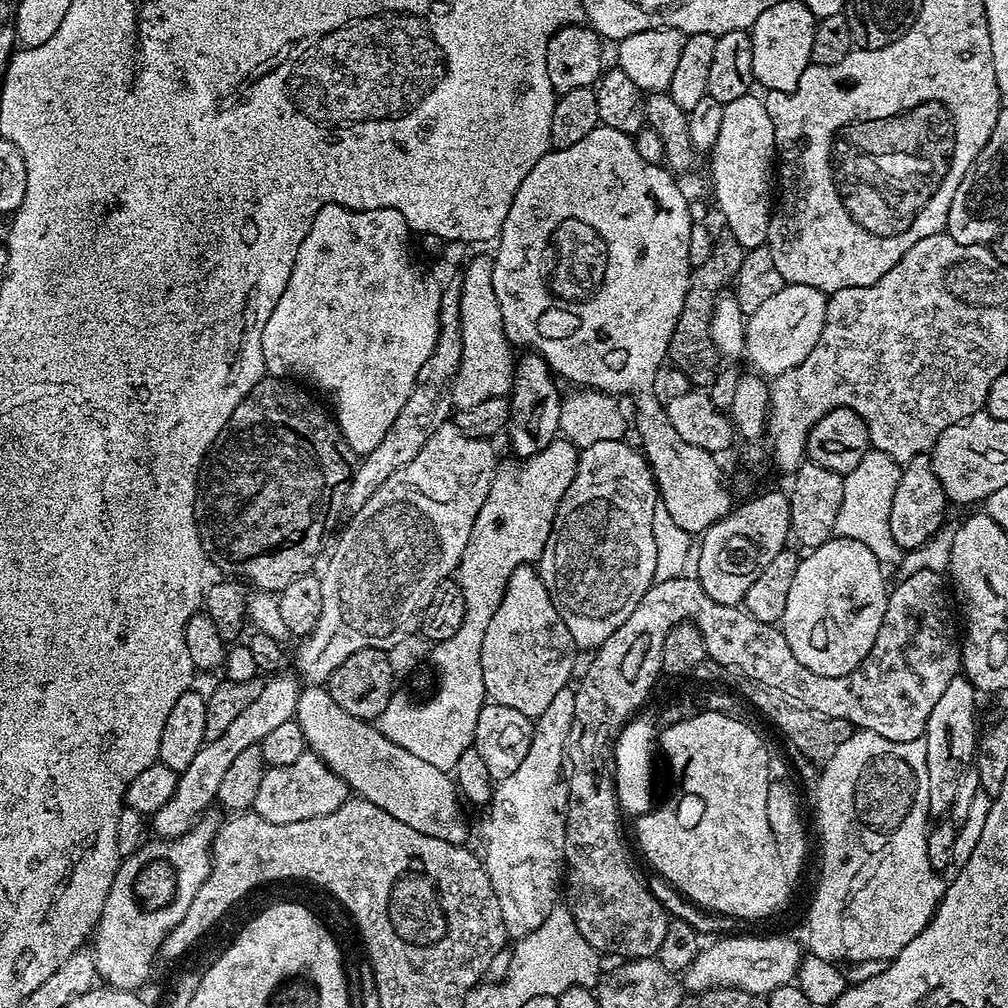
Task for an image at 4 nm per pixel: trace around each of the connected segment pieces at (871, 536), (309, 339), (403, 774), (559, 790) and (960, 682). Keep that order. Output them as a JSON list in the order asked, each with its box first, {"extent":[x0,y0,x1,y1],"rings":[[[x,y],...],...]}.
[{"extent":[835,450,902,570],"rings":[[[870,450],[844,476],[844,489],[842,490],[842,507],[838,510],[835,535],[845,536],[854,542],[862,542],[862,546],[870,549],[870,554],[878,558],[881,568],[891,570],[902,556],[902,549],[896,545],[892,537],[894,527],[892,520],[892,507],[897,507],[898,493],[902,479],[901,465],[896,463],[890,454]]]},{"extent":[262,204,442,454],"rings":[[[324,204],[322,210],[312,219],[306,238],[302,238],[302,246],[298,246],[298,258],[294,258],[294,270],[290,274],[290,282],[286,282],[286,290],[282,290],[282,298],[278,298],[274,314],[270,314],[266,330],[262,330],[262,354],[267,375],[299,378],[301,381],[313,380],[332,399],[330,408],[334,413],[336,424],[356,454],[367,454],[370,450],[374,450],[374,446],[378,446],[378,442],[382,442],[382,438],[386,438],[386,430],[394,426],[398,410],[406,406],[406,398],[410,398],[410,390],[414,390],[418,370],[422,370],[426,358],[430,358],[430,350],[434,350],[438,342],[442,288],[441,285],[436,285],[434,277],[424,276],[423,270],[418,265],[412,264],[412,244],[408,241],[408,236],[410,237],[408,223],[406,218],[402,218],[402,214],[398,214],[398,210],[389,208],[354,210],[341,204]]]},{"extent":[295,686,468,845],"rings":[[[304,686],[296,697],[295,720],[302,726],[305,745],[338,773],[359,799],[374,802],[386,814],[414,826],[427,836],[463,845],[468,836],[464,816],[460,813],[461,797],[455,779],[449,773],[422,762],[422,758],[402,750],[390,738],[386,738],[375,723],[354,718],[346,714],[334,698],[330,698],[327,687]]]},{"extent":[484,686,576,940],"rings":[[[571,686],[558,690],[546,710],[535,719],[529,753],[525,761],[510,776],[499,781],[490,801],[495,820],[490,830],[485,852],[484,868],[490,878],[501,906],[503,925],[511,939],[517,940],[542,926],[552,907],[557,905],[558,890],[562,888],[566,872],[565,824],[568,817],[568,781],[566,775],[567,741],[573,726],[576,691]]]},{"extent":[922,674,978,818],"rings":[[[959,674],[938,697],[934,710],[930,710],[930,718],[926,722],[922,737],[926,746],[926,783],[930,790],[929,817],[944,818],[949,815],[959,779],[965,771],[973,767],[978,743],[976,696],[978,697],[978,689],[971,684],[967,676]]]}]

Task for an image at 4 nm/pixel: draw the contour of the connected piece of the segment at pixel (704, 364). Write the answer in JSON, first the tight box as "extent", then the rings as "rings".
{"extent":[668,230,745,386],"rings":[[[720,230],[715,233],[710,258],[706,258],[702,266],[691,269],[686,298],[682,302],[682,314],[678,314],[678,322],[670,338],[668,354],[671,363],[678,370],[682,370],[682,374],[686,374],[686,378],[690,378],[694,386],[713,384],[717,372],[721,371],[722,357],[715,348],[714,339],[711,338],[711,319],[714,318],[715,304],[721,293],[735,281],[744,261],[745,251],[738,238],[734,238],[734,234]]]}

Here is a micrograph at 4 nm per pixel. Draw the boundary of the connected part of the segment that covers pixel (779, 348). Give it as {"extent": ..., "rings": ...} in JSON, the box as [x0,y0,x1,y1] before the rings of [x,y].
{"extent":[746,284,828,378],"rings":[[[785,284],[778,294],[767,302],[762,302],[746,320],[747,349],[746,359],[753,364],[757,373],[768,378],[781,376],[786,370],[798,366],[818,342],[822,326],[826,322],[828,296],[814,286]]]}

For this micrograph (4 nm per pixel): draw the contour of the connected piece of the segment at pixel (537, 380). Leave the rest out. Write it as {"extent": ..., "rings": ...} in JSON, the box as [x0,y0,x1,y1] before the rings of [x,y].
{"extent":[506,352,562,458],"rings":[[[526,352],[524,356],[517,359],[513,367],[512,390],[509,395],[509,404],[511,406],[511,418],[506,429],[507,435],[510,434],[510,442],[515,452],[520,458],[529,458],[542,451],[557,439],[560,431],[560,412],[562,406],[561,393],[558,394],[556,386],[557,379],[549,367],[548,363],[541,358],[539,353]]]}

